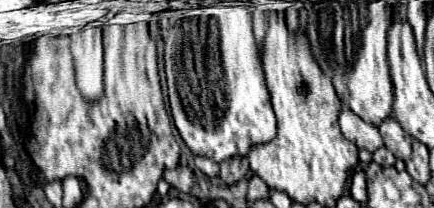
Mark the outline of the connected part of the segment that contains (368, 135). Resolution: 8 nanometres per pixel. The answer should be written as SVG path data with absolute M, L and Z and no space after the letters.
M344 106L340 112L340 130L342 134L354 142L360 150L374 152L382 146L382 136L374 124L366 124L362 118L358 118L352 110Z

